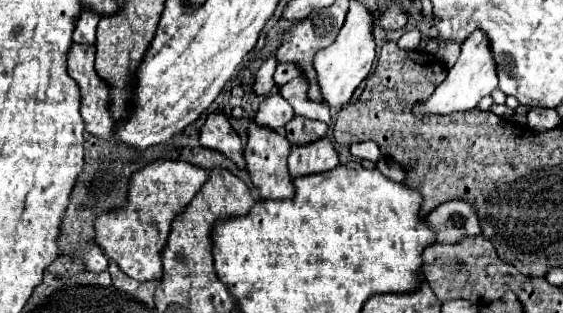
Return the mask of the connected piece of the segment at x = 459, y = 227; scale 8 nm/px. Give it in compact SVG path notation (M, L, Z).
M448 201L430 211L426 221L434 229L438 243L460 243L464 237L482 233L474 213L464 201Z

